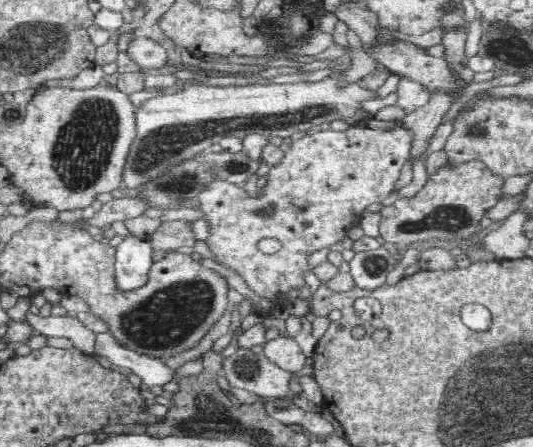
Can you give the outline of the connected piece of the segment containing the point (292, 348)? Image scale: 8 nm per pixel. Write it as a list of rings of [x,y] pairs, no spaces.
[[[277,337],[267,340],[260,348],[279,367],[298,372],[308,366],[308,359],[301,346],[293,338]]]

